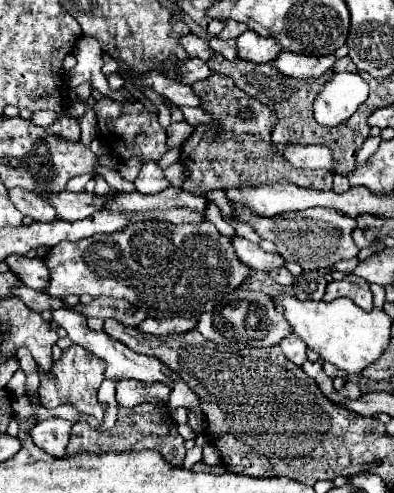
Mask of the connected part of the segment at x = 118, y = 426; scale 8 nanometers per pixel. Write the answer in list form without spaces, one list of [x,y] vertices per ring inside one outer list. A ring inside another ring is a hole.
[[[139,404],[133,408],[119,406],[117,412],[117,422],[113,428],[101,432],[87,422],[75,422],[71,428],[71,440],[67,446],[67,454],[81,454],[81,452],[91,452],[91,454],[105,454],[105,452],[139,452],[139,450],[155,450],[159,452],[169,464],[173,466],[183,466],[185,458],[185,446],[183,438],[177,432],[177,426],[171,422],[171,410],[169,408],[159,408],[151,404]]]

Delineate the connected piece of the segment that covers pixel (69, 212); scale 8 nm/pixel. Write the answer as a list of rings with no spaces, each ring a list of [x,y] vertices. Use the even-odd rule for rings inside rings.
[[[59,192],[57,196],[43,196],[49,200],[49,204],[55,208],[57,216],[63,220],[81,220],[93,214],[95,208],[99,208],[105,198],[93,196],[89,192]]]

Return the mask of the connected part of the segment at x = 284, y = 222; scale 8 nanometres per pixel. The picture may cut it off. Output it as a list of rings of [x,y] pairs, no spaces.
[[[309,208],[301,212],[279,214],[275,218],[259,218],[249,210],[239,210],[235,218],[241,222],[249,222],[263,240],[271,240],[277,244],[279,254],[285,260],[297,262],[303,270],[327,268],[343,258],[355,258],[359,252],[351,238],[355,220],[349,216],[341,216],[341,212],[333,212],[333,208]]]

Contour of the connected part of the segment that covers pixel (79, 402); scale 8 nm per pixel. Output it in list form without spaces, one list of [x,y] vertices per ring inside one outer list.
[[[73,344],[69,350],[63,352],[63,356],[59,360],[53,362],[51,368],[53,378],[41,378],[41,386],[39,386],[39,396],[41,396],[41,404],[47,410],[57,408],[59,404],[69,404],[75,410],[79,410],[81,414],[93,416],[97,418],[97,422],[103,422],[103,406],[97,400],[97,390],[99,384],[105,378],[105,362],[101,358],[91,358],[87,356],[85,348]]]

